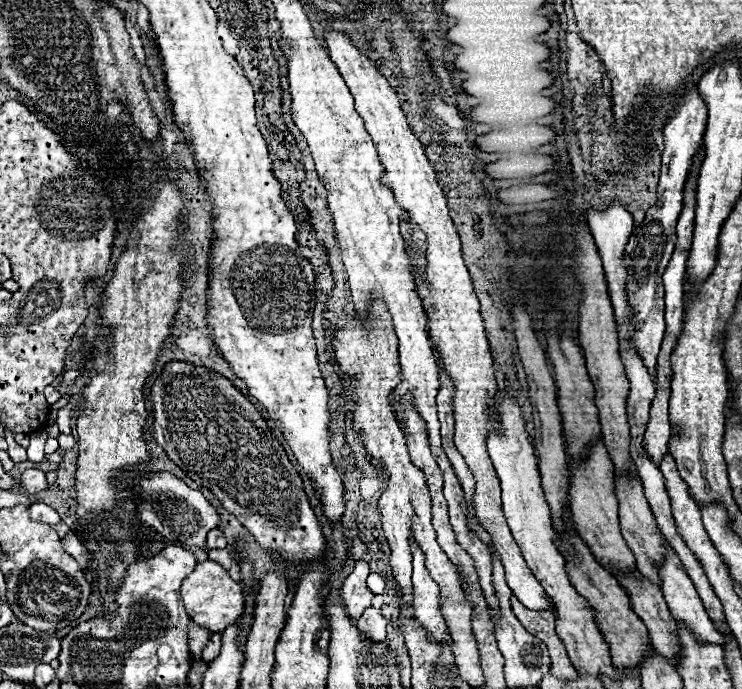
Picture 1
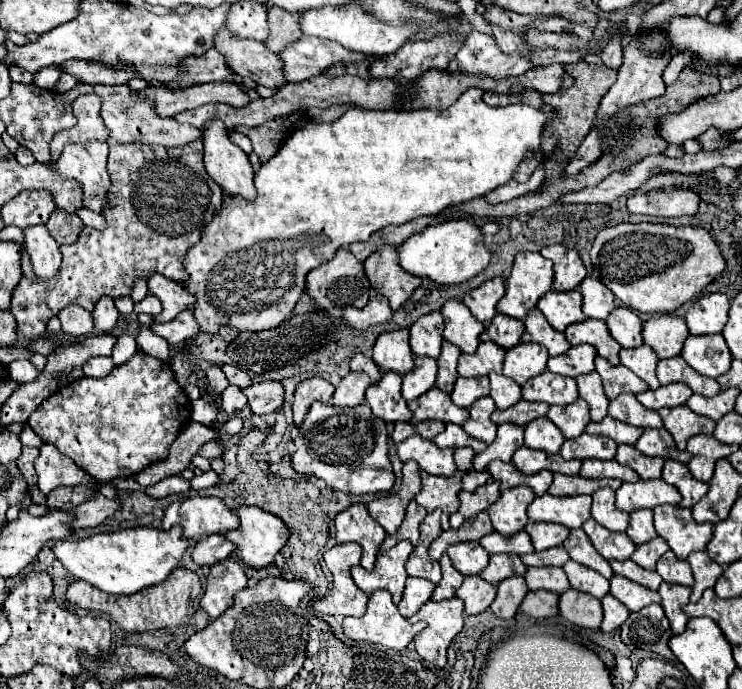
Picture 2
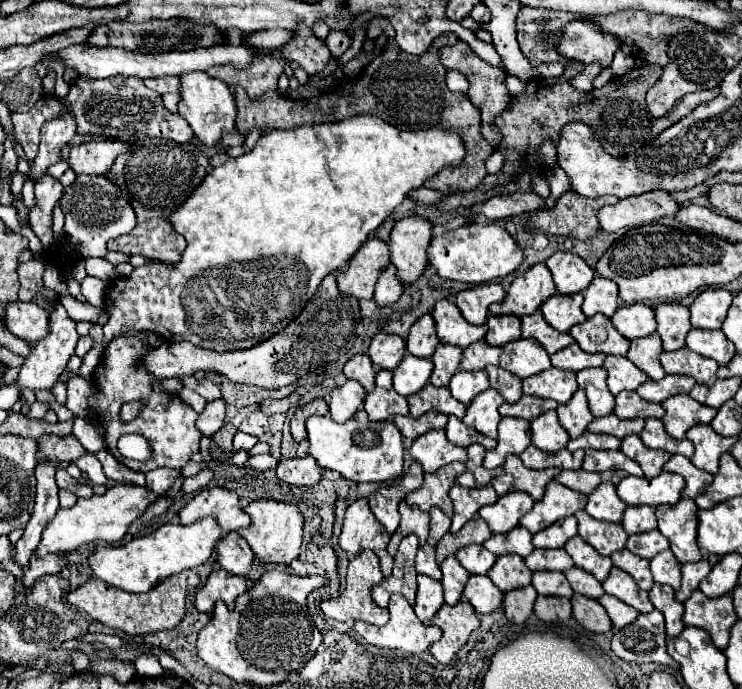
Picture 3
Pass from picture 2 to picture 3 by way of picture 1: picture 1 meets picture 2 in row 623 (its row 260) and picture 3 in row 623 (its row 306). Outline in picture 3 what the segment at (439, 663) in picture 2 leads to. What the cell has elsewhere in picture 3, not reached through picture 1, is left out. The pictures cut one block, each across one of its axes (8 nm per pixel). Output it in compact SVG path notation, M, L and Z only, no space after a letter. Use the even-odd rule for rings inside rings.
M460 600L454 606L444 604L430 624L436 624L444 632L442 638L430 646L430 652L438 662L448 664L466 644L468 636L480 626L480 620L476 618L472 604L468 600Z

